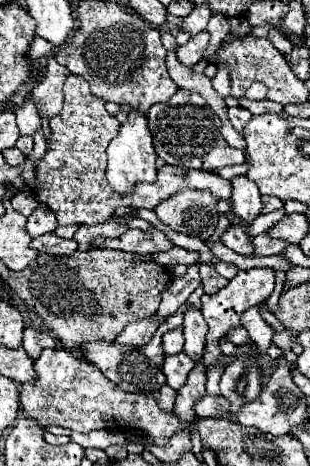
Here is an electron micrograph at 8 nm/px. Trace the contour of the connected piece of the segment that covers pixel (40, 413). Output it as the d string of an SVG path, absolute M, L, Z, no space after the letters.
M44 349L42 355L34 361L34 369L36 369L36 381L34 383L24 383L18 385L18 393L20 393L20 407L24 409L24 413L30 419L36 419L38 425L46 427L46 425L60 425L66 427L70 431L78 431L78 433L90 433L94 429L110 429L110 431L144 431L146 437L150 437L152 445L164 447L170 437L174 433L180 433L182 429L192 431L194 425L192 423L182 423L174 411L172 413L164 413L158 407L158 401L152 393L128 393L124 389L120 389L118 385L110 383L92 363L88 363L86 359L82 359L80 355L68 351L68 349Z

